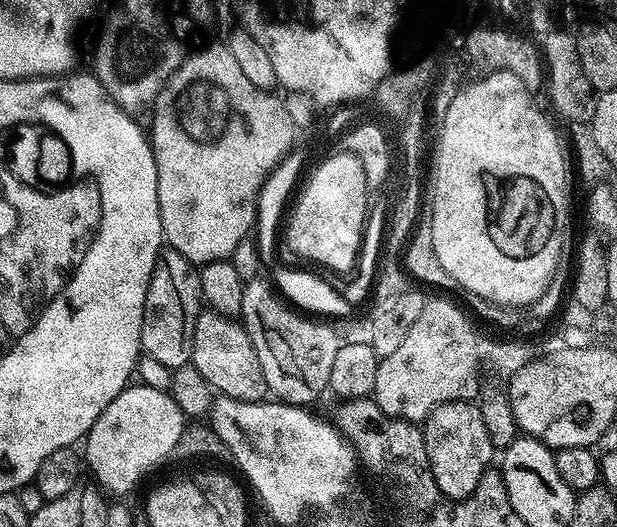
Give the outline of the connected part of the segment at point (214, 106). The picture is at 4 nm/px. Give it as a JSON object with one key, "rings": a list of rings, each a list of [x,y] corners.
{"rings":[[[222,43],[215,44],[212,48],[203,48],[200,52],[195,52],[186,57],[183,67],[175,71],[174,76],[168,80],[166,86],[160,90],[158,98],[153,105],[151,116],[151,128],[149,127],[149,139],[151,149],[157,162],[157,202],[161,210],[161,226],[163,227],[163,239],[170,247],[179,251],[190,264],[202,266],[212,264],[218,260],[230,258],[233,250],[241,241],[248,239],[256,227],[256,212],[258,210],[259,191],[269,178],[270,174],[292,151],[295,143],[297,129],[294,122],[289,118],[289,110],[285,110],[283,100],[275,97],[275,94],[261,90],[245,78],[241,71],[241,66],[237,66],[237,58]]]}

